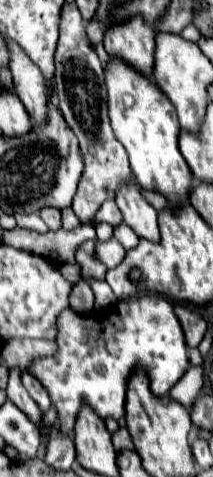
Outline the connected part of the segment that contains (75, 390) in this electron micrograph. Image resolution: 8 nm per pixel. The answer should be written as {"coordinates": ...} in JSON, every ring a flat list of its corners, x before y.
{"coordinates":[[147,293,119,299,107,311,93,315,65,309,57,317,57,351,49,357,31,361,29,371,47,389,59,419,59,431,73,435,81,405,89,405,101,419,119,419,125,415,125,391,135,369,143,369,155,397,165,397,189,367,187,345,173,315,173,305,163,295]]}

